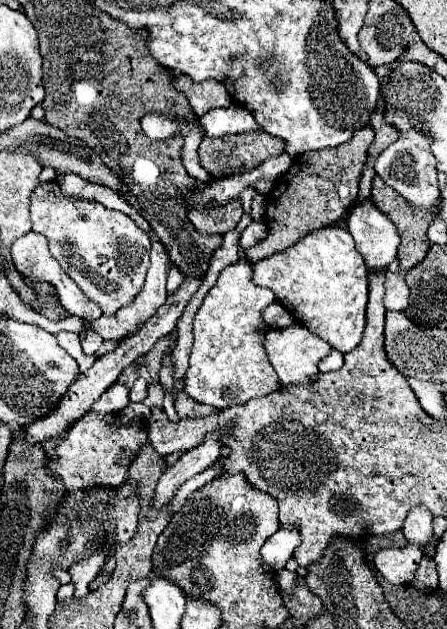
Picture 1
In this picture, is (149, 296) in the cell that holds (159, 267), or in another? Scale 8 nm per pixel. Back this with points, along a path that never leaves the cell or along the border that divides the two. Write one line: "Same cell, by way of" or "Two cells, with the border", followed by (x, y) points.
Same cell, by way of (152, 282)

